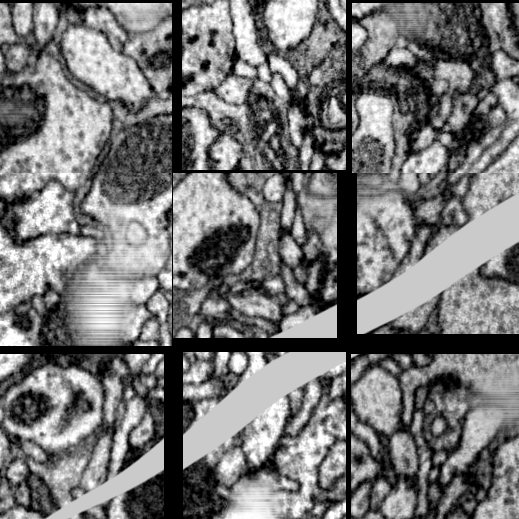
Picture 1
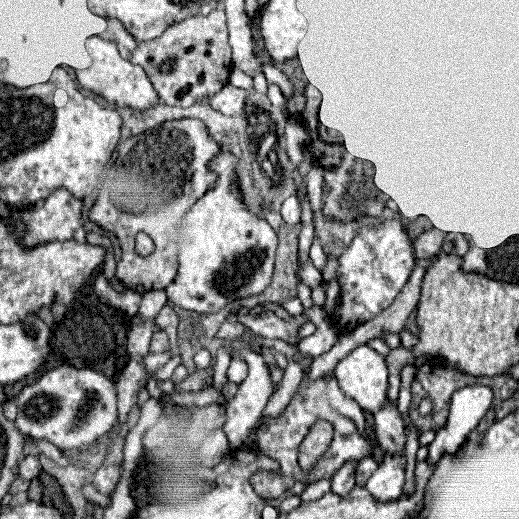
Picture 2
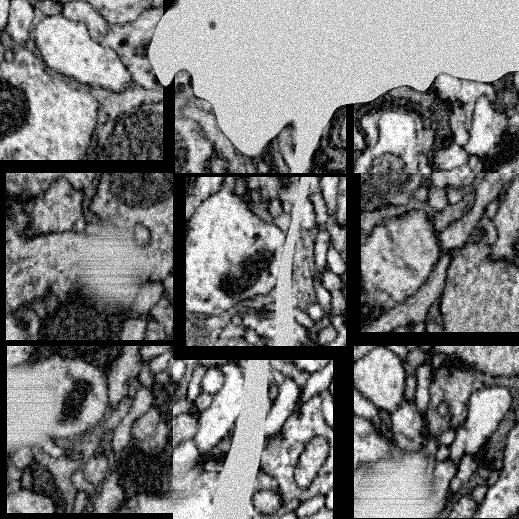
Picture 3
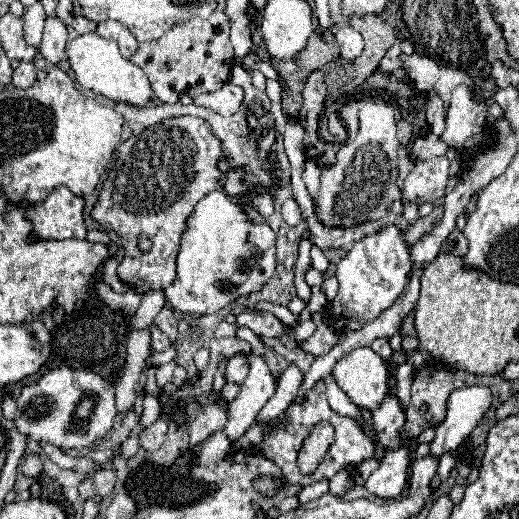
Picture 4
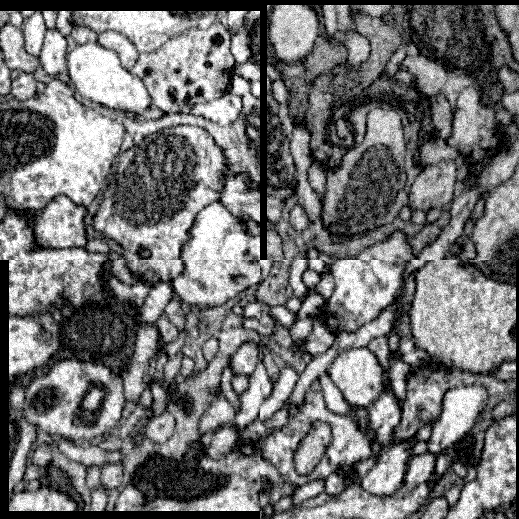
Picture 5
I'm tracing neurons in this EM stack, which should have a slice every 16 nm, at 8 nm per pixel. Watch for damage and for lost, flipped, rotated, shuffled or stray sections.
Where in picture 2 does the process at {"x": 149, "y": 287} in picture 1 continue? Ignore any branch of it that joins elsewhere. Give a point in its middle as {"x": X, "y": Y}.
{"x": 152, "y": 302}

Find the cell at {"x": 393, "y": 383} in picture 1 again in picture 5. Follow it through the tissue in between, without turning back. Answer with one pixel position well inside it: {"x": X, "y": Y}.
{"x": 357, "y": 375}

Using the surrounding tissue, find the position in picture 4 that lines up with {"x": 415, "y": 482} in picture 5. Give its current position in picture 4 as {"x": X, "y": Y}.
{"x": 419, "y": 483}

